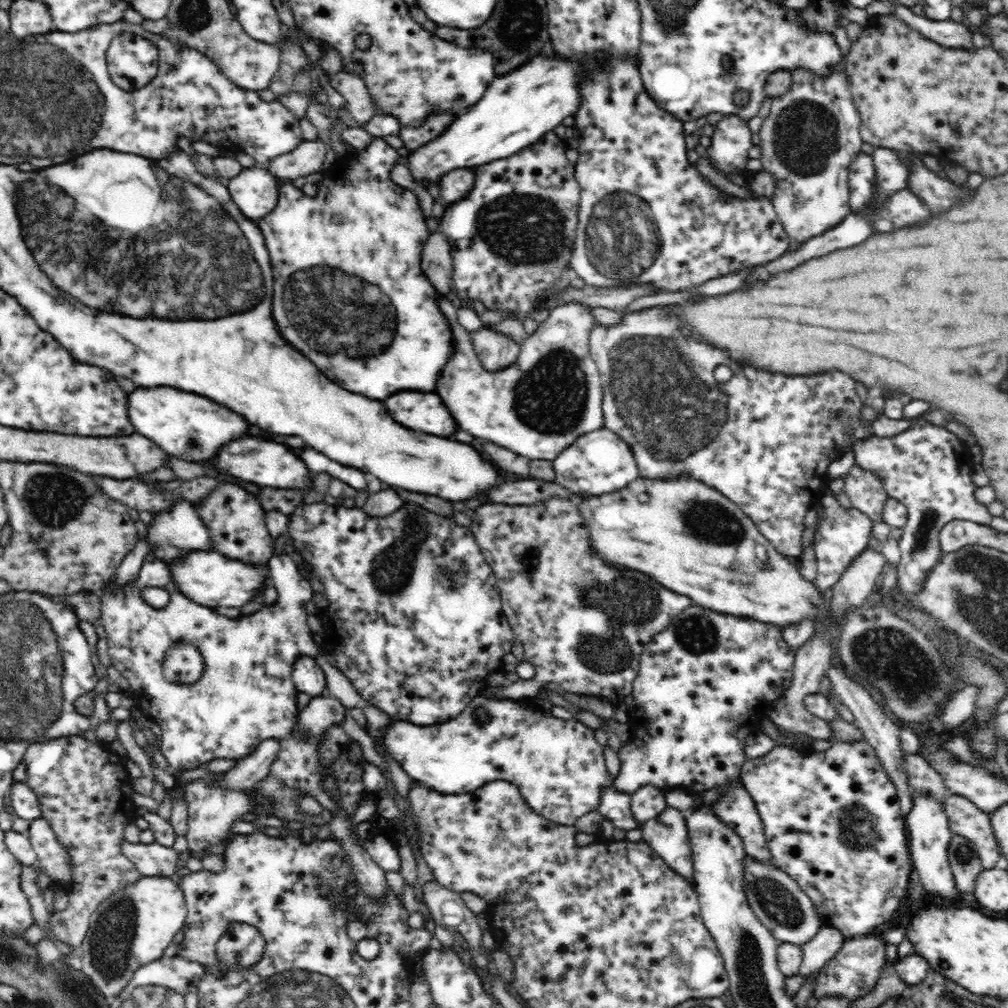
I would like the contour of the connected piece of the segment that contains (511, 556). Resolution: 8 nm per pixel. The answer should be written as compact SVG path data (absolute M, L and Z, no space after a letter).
M552 498L544 504L536 504L536 506L506 506L506 504L488 504L476 510L472 520L472 534L476 539L476 543L480 547L486 562L492 567L494 576L497 580L497 587L502 596L502 606L504 606L504 615L508 620L509 626L512 628L515 638L518 639L524 647L526 661L532 664L535 669L535 675L527 682L508 682L500 687L498 692L490 695L489 698L494 700L502 700L502 698L512 698L518 700L531 701L539 694L542 688L548 682L558 684L562 690L566 690L571 694L586 694L586 696L602 696L606 700L616 700L620 694L630 694L633 689L633 682L636 678L638 666L640 664L640 654L643 654L644 647L651 641L651 638L662 632L672 622L672 618L681 614L690 606L690 598L682 596L682 594L674 594L672 590L664 590L664 586L652 582L652 578L644 576L644 574L636 574L630 570L612 570L608 566L604 566L604 562L590 550L588 546L588 529L584 526L585 520L576 510L577 502L570 500L558 500Z

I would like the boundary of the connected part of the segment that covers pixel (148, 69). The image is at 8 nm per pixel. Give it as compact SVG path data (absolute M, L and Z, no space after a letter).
M140 35L114 37L107 50L110 78L126 92L146 86L156 76L159 60L157 46Z

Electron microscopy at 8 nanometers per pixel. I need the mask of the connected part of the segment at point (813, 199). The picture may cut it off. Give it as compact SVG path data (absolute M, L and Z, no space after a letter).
M839 62L832 68L832 72L828 76L817 76L815 72L811 70L806 70L805 68L796 68L792 70L792 86L786 95L778 96L771 100L771 110L768 117L764 120L762 127L760 128L760 148L761 156L759 161L761 162L761 168L770 173L774 177L774 183L776 190L773 192L773 195L770 197L771 203L773 204L774 210L776 211L778 220L781 222L781 225L786 229L787 236L789 238L794 238L798 243L806 243L806 240L820 236L824 234L826 230L834 228L836 224L840 224L851 210L848 205L849 202L849 174L851 170L851 162L855 160L856 156L861 153L861 147L863 144L863 139L859 134L861 128L861 116L856 109L855 102L852 98L852 93L850 90L850 83L848 82L847 74L845 69L840 69Z

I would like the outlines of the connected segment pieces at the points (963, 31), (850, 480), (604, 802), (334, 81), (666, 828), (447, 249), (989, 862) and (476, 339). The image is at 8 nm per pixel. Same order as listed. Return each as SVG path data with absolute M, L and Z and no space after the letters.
M900 3L894 7L893 15L932 42L948 48L977 49L971 41L973 33L965 22L955 23L952 19L933 21L923 15L915 15L910 7Z
M854 463L843 480L843 491L850 498L851 506L876 523L882 521L884 504L889 496L880 478Z
M613 784L608 788L602 788L600 794L600 804L598 804L598 812L605 817L606 820L611 820L615 827L624 830L636 830L641 828L643 823L639 823L634 819L631 806L631 794L618 792Z
M338 71L328 78L328 82L347 102L349 116L358 123L366 125L375 116L375 106L368 87L355 72Z
M673 807L666 808L656 816L656 829L642 829L642 841L651 846L672 871L692 883L694 874L686 814Z
M440 230L430 233L426 241L421 256L421 269L433 288L444 296L453 289L452 244Z
M956 794L947 795L944 807L953 834L967 838L975 845L982 868L991 870L999 866L1002 853L992 830L991 815Z
M484 326L476 334L469 331L473 350L482 366L490 372L507 372L518 358L521 346L514 338Z

